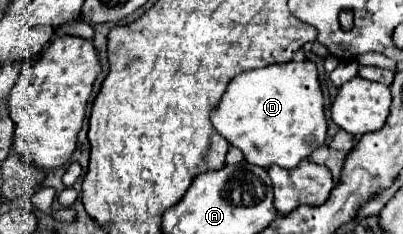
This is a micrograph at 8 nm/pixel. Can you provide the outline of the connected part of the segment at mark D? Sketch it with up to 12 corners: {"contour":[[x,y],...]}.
{"contour":[[312,61],[232,79],[212,123],[246,161],[294,169],[326,143]]}

